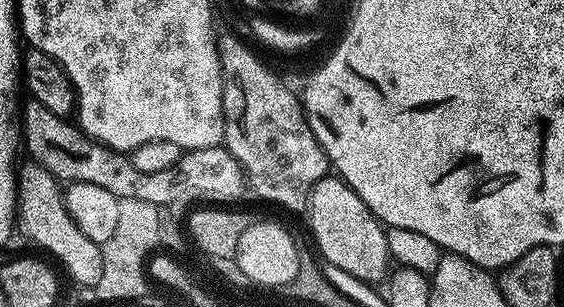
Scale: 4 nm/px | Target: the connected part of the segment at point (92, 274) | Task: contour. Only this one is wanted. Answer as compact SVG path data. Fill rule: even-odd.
M34 161L20 166L17 178L18 201L16 222L18 230L37 246L51 253L65 267L66 271L82 287L96 287L103 274L101 247L85 237L69 217L64 207L60 184L55 176Z

